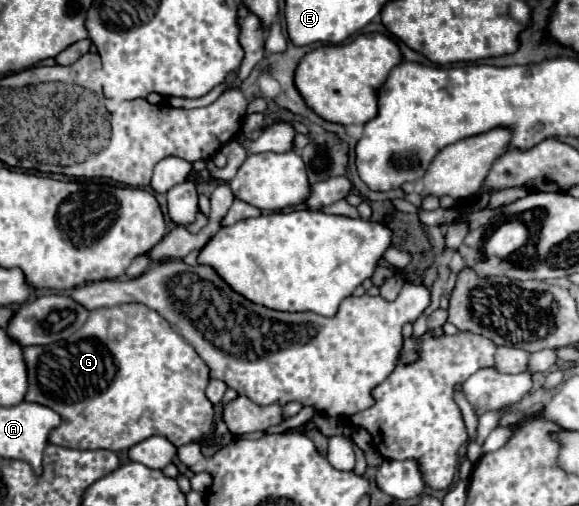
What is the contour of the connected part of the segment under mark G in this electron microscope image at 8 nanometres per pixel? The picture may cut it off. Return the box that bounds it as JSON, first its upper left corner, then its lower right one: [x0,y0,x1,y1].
[23,304,215,452]

